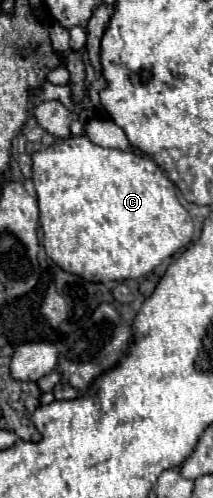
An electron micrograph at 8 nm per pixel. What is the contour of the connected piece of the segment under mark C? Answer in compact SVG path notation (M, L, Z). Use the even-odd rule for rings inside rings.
M70 136L44 152L32 154L34 186L40 206L42 246L46 256L64 272L88 282L140 279L152 273L168 256L184 248L194 232L190 214L178 202L174 188L158 164L134 152L102 148L86 136Z

